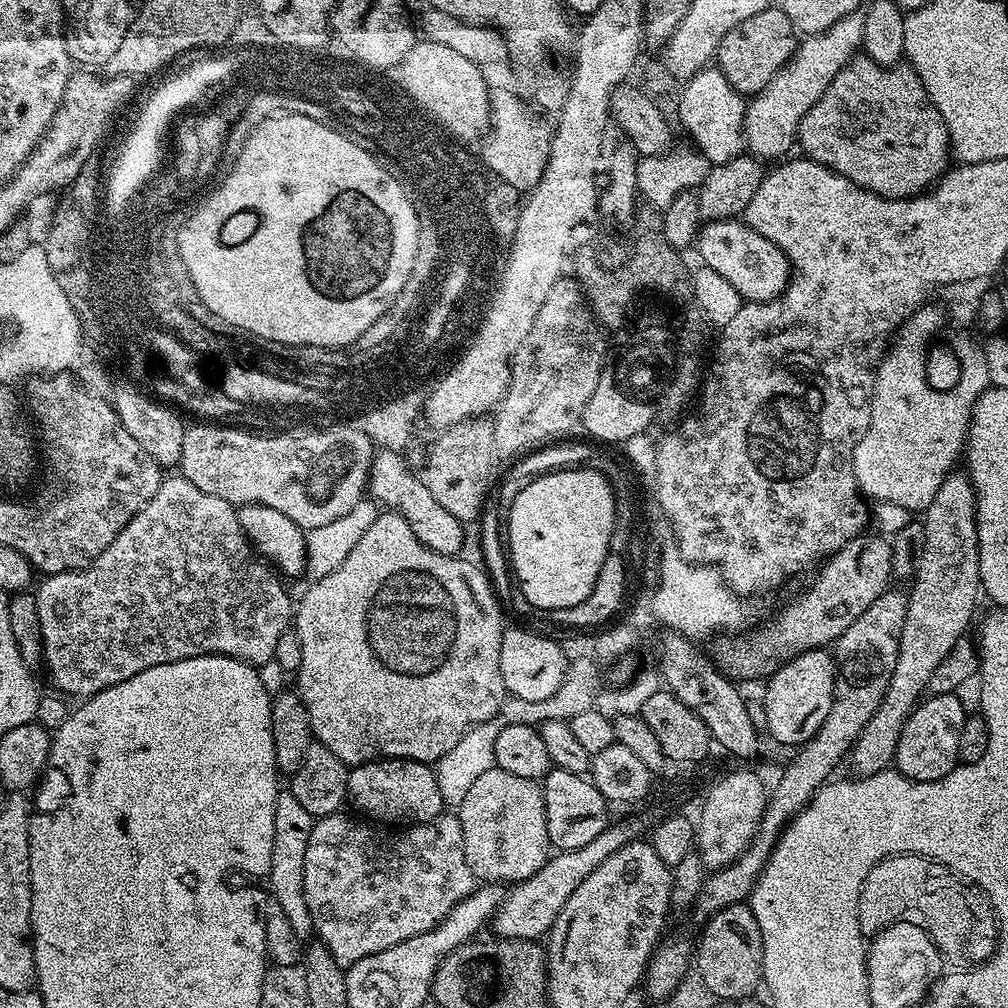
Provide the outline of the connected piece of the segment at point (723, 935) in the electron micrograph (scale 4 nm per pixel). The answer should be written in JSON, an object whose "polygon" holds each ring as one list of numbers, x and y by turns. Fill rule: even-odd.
{"polygon":[[741,902,731,904,707,917,700,945,694,948,694,968,700,973,702,982,710,986,717,1001,744,1000,761,987,764,978,764,947,758,922,751,907]]}

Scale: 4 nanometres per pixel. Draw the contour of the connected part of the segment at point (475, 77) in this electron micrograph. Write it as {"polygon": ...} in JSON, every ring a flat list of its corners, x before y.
{"polygon":[[421,39,400,64,398,84,416,107,428,113,445,133,453,132,464,140,479,141,487,133,488,120,492,117,490,84,480,72,483,72,481,65,470,62,470,58,462,58,458,50,442,46,442,42]]}

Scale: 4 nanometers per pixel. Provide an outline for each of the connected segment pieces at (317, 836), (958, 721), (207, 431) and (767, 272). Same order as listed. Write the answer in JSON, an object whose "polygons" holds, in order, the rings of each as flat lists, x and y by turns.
{"polygons":[[[338,811,319,817,313,823,302,869,302,886,315,935,341,966,358,962,375,952,390,950,398,946,398,942,406,942,438,926,477,888,478,881,466,862,462,846,459,815,441,814,425,824,409,824,392,831,355,815,344,815,343,811]],[[947,692,941,696,932,694,921,699,902,726,894,761,896,771,918,784,929,784,956,769,960,764,958,742,962,738,962,726,966,715,960,698,959,695]],[[196,422,196,425,189,427,182,438,182,458,178,468,187,480,194,482,198,490,206,490,206,494,214,494,214,498,226,498,226,502,235,504,261,504,270,506,270,510,279,510,281,514,286,514,299,528,305,530,326,526,326,522,334,522,334,518,342,518,342,514,353,514,357,511,356,503,363,496,366,496,368,486,368,474,372,470,374,459,374,441,366,434,362,434,357,428,351,426,341,426,336,428,332,426,329,432,324,431,322,438,302,438,301,440,278,440,274,434,257,434,239,428,225,428,217,426,211,422]],[[743,219,714,220,705,223,698,232,698,249,703,267,722,274,734,290,738,290,741,301,765,304,778,298,792,279,792,264,788,256,770,238,762,238]]]}

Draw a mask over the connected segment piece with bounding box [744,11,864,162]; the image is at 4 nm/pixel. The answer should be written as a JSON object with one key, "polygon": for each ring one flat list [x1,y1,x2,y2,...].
{"polygon":[[859,11,846,14,828,32,801,39,788,65,765,86,763,91,747,101,744,110,744,142,747,151,761,161,779,161,797,143,802,118,826,94,830,82,861,51,864,43,864,17]]}

